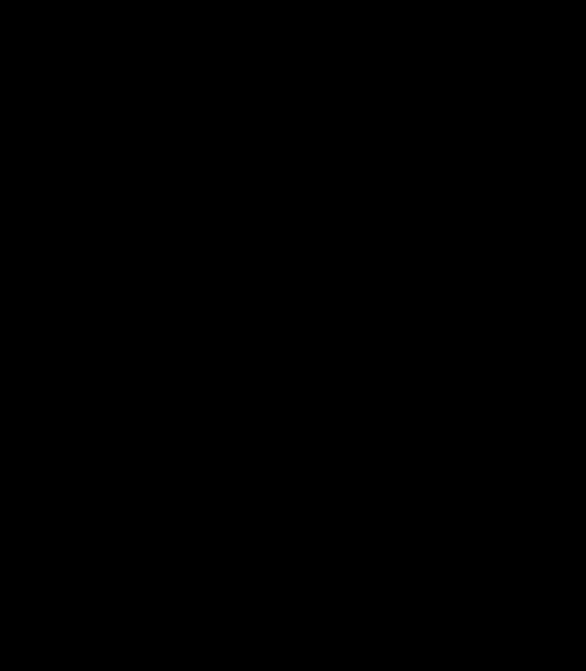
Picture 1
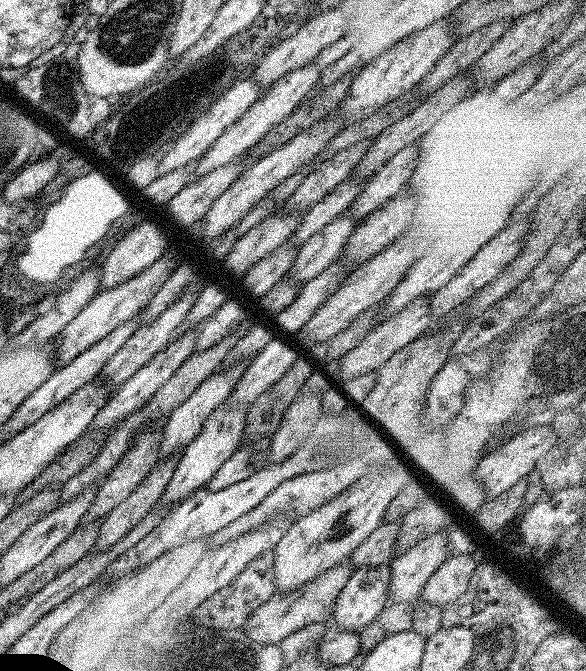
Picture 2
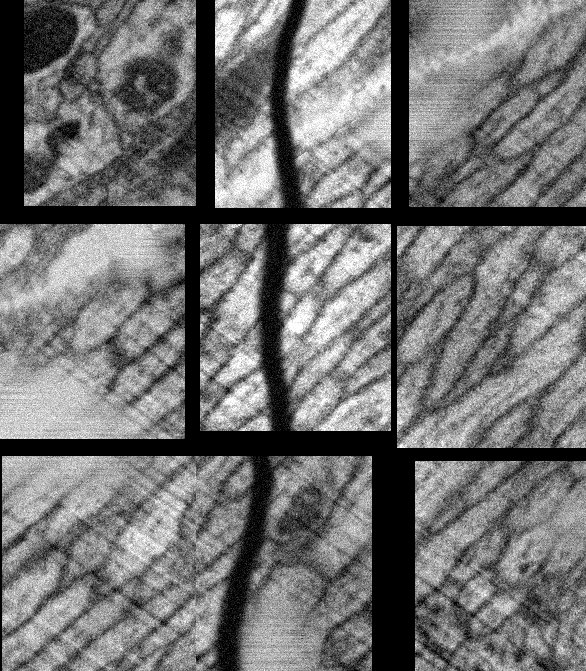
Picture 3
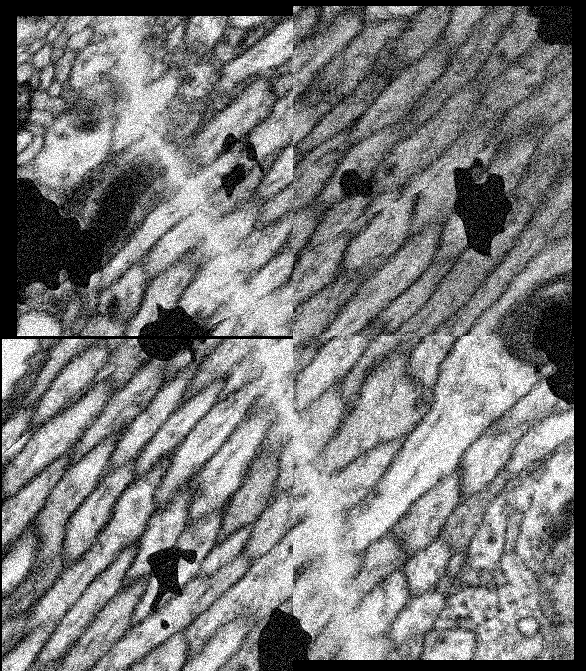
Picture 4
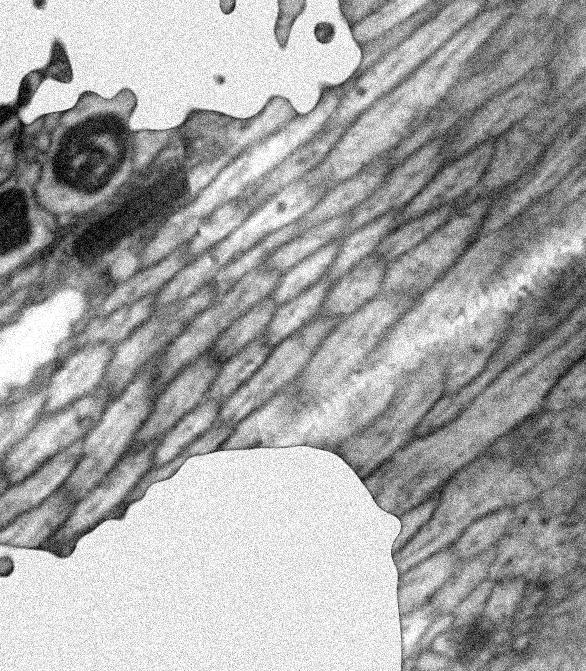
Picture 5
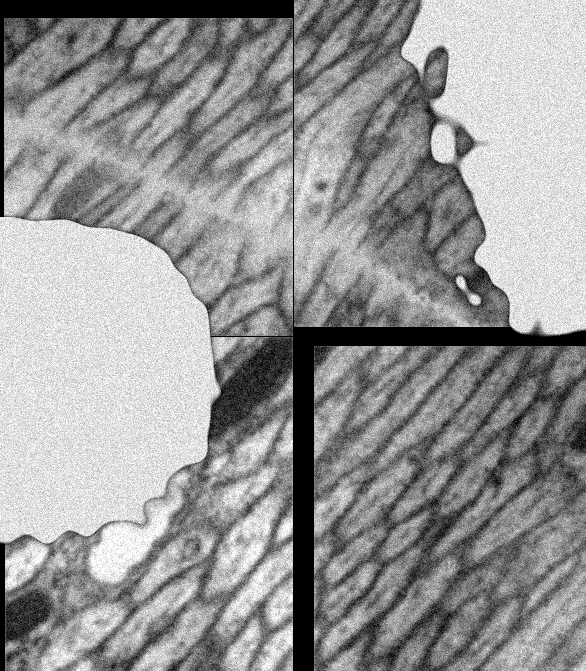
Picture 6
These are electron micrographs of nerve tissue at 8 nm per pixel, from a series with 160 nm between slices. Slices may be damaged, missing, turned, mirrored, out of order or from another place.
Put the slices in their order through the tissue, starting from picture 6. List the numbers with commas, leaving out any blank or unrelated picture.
6, 3, 5, 2, 4

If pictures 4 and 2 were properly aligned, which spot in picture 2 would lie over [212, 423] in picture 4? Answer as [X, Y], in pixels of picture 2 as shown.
[224, 359]

